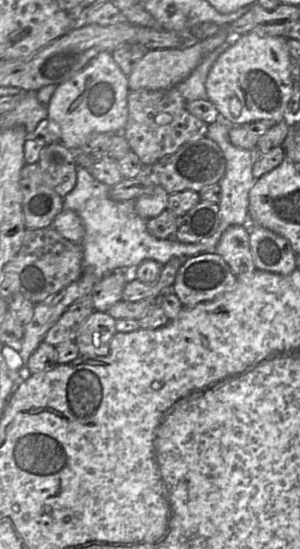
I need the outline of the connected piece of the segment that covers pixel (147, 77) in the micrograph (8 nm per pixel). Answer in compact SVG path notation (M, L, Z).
M219 31L216 35L201 39L190 47L146 51L131 74L128 75L129 90L160 90L176 87L178 83L191 74L207 54L222 45L227 37L226 31Z

